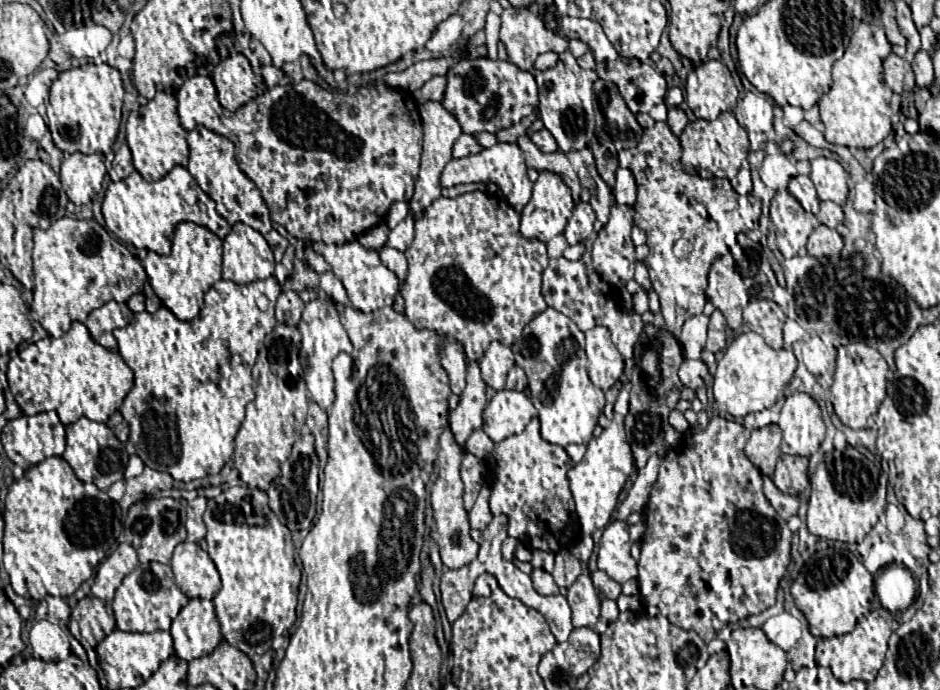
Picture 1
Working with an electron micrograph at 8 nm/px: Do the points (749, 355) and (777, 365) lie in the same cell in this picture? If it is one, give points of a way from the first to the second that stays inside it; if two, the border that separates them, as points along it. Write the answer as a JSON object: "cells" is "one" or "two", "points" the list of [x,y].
{"cells":"one","points":[[761,368]]}

